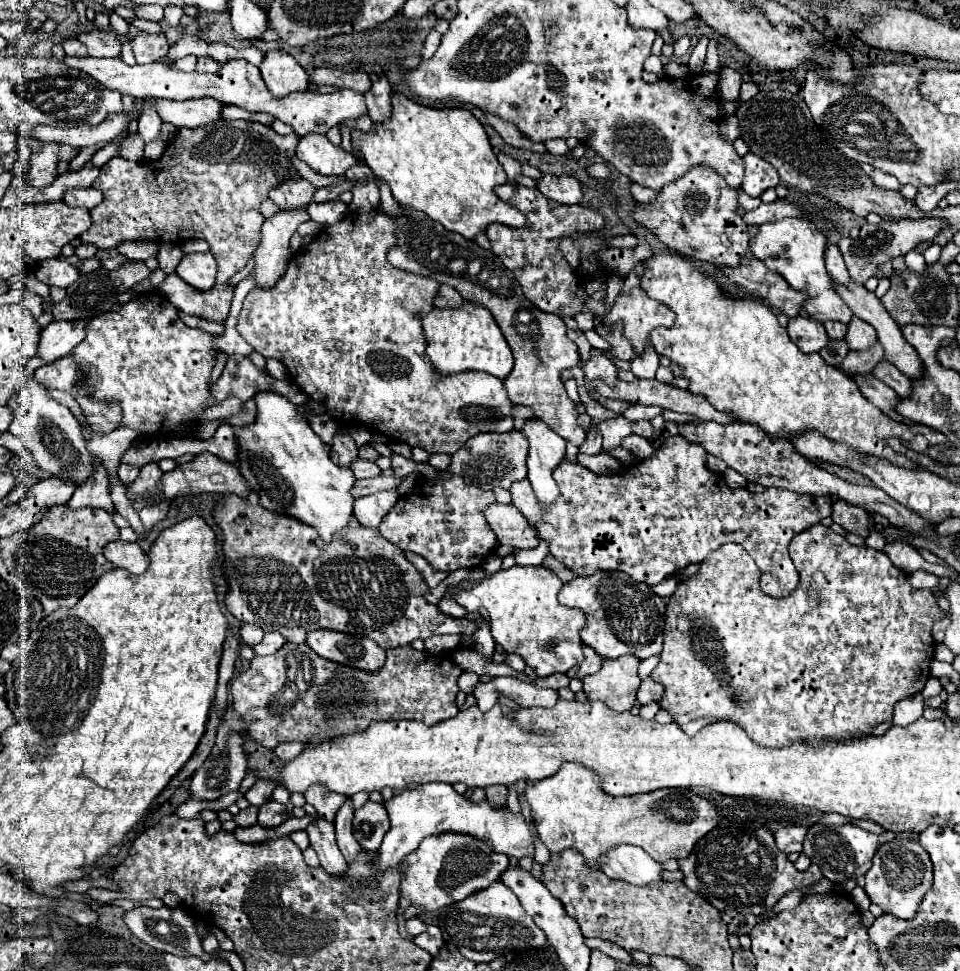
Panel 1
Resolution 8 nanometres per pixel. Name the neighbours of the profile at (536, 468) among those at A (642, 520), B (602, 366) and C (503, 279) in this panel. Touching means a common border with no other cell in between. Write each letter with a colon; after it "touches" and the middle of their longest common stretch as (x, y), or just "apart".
A: touches (535, 494)
B: apart
C: touches (550, 428)

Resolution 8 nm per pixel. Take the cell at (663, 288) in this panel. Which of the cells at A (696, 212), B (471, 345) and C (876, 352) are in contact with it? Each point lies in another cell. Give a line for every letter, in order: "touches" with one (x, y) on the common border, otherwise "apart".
A: touches (684, 256)
B: apart
C: touches (846, 373)

